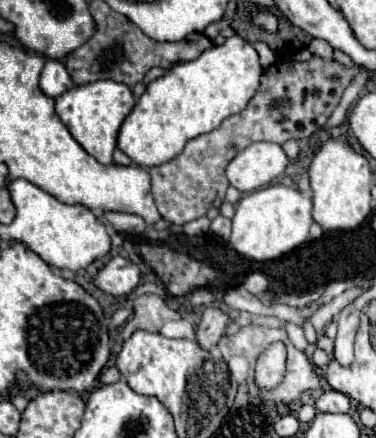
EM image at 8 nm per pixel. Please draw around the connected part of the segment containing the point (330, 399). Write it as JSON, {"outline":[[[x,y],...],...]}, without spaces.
{"outline":[[[337,390],[323,392],[319,398],[315,396],[315,410],[319,412],[349,412],[349,398]]]}

